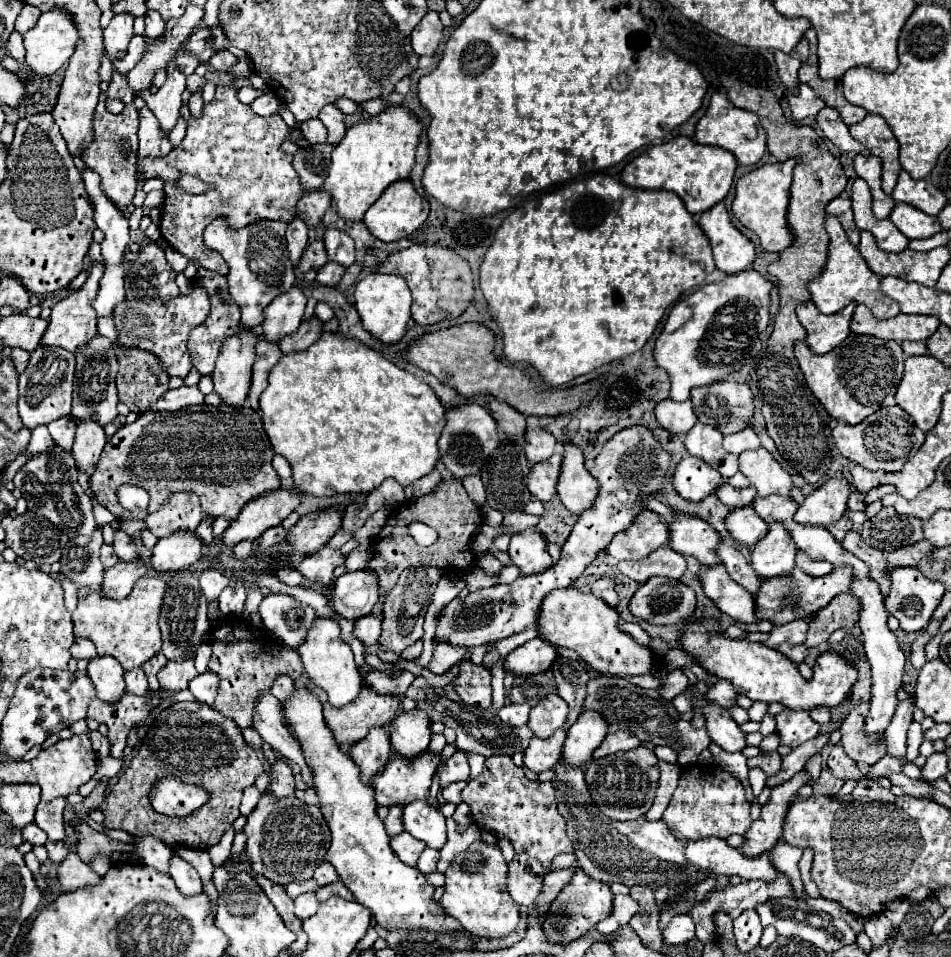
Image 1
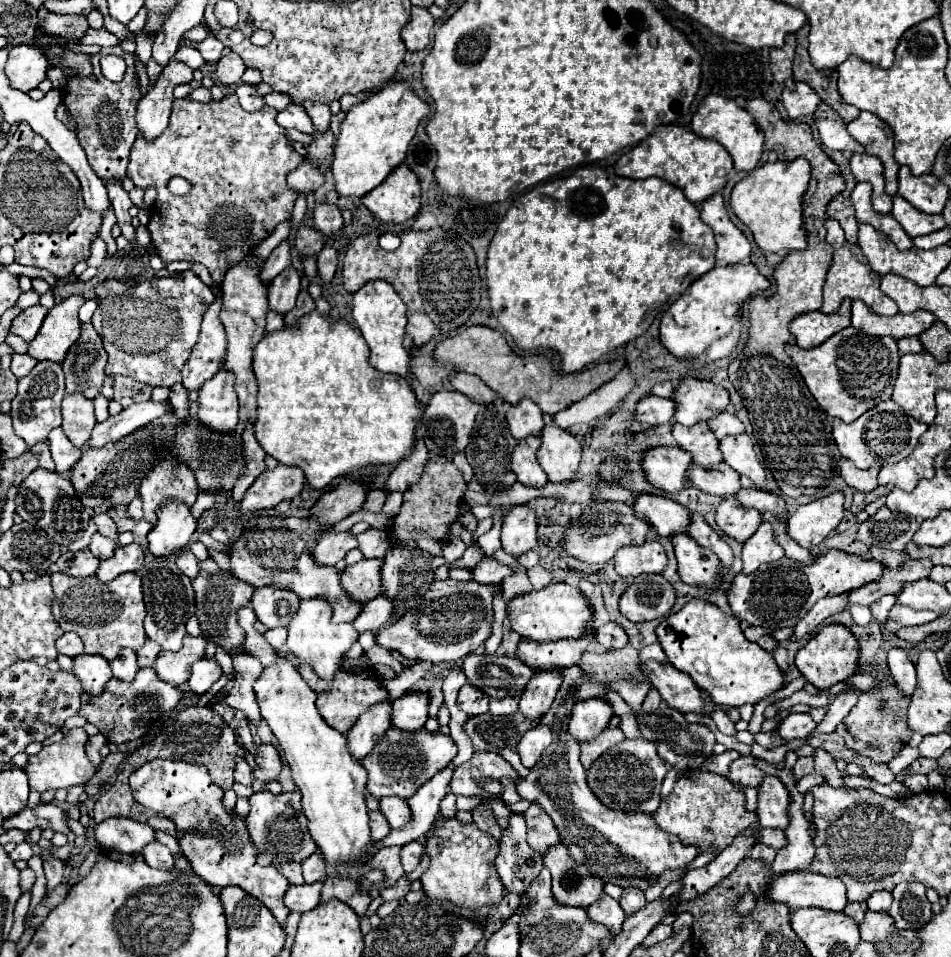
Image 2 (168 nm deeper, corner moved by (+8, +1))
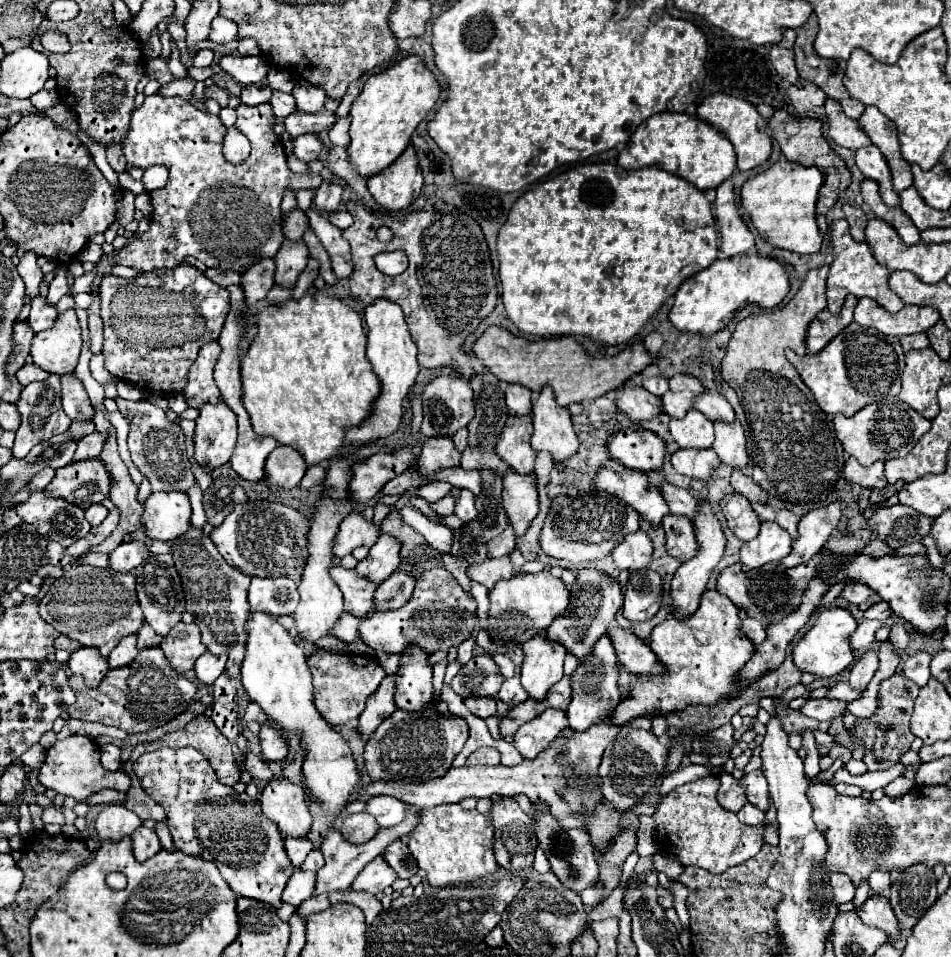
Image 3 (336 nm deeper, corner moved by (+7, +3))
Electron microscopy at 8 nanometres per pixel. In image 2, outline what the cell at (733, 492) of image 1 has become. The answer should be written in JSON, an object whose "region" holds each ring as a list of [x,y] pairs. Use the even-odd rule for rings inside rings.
{"region":[[[720,462],[716,468],[712,470],[704,470],[700,466],[690,466],[688,470],[688,478],[690,482],[704,490],[706,494],[714,494],[714,496],[736,496],[736,490],[740,490],[740,476],[724,462]]]}

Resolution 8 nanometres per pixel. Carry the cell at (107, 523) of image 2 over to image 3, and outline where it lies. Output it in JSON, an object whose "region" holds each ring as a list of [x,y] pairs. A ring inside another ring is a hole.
{"region":[[[91,504],[87,510],[85,510],[85,520],[91,524],[91,526],[99,526],[105,518],[107,518],[107,508],[103,504]]]}

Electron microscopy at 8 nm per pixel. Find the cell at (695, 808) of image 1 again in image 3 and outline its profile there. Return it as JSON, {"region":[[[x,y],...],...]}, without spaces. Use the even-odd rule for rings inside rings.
{"region":[[[703,776],[695,782],[677,786],[667,794],[653,816],[657,824],[657,844],[661,852],[679,858],[683,866],[699,866],[711,874],[721,874],[731,866],[753,858],[763,842],[763,826],[745,826],[737,814],[719,806],[715,794],[719,790],[717,776]]]}

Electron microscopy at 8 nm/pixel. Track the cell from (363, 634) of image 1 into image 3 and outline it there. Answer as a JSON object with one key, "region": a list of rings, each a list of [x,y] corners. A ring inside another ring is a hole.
{"region":[[[395,570],[385,582],[379,584],[375,592],[377,610],[397,610],[401,608],[415,590],[415,578],[411,572]]]}

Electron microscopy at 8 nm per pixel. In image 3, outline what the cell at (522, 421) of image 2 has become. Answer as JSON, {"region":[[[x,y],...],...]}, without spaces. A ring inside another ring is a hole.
{"region":[[[507,384],[505,386],[505,402],[513,414],[517,414],[517,416],[529,414],[531,402],[533,402],[533,392],[521,384]]]}

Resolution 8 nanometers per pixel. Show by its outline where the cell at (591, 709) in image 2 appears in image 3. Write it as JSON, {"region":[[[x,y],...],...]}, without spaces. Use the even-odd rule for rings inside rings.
{"region":[[[601,636],[595,648],[585,656],[577,670],[571,674],[571,702],[567,706],[567,720],[571,730],[575,732],[585,732],[589,726],[599,724],[603,718],[607,718],[617,704],[621,702],[621,692],[617,686],[619,680],[619,666],[617,666],[617,656],[611,644],[609,636]]]}

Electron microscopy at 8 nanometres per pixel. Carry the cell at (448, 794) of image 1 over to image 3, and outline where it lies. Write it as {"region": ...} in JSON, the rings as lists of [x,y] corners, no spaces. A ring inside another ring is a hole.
{"region":[[[459,804],[421,810],[421,824],[409,832],[407,846],[431,886],[471,884],[497,870],[491,820],[477,810],[463,810]]]}

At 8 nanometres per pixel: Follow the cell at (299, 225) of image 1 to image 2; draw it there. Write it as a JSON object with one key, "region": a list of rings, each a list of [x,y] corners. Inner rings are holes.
{"region":[[[284,238],[282,244],[278,248],[272,250],[272,254],[268,256],[266,264],[264,264],[264,270],[260,272],[260,278],[262,280],[272,280],[276,278],[282,270],[286,270],[290,266],[290,260],[292,260],[292,254],[290,254],[290,240]]]}

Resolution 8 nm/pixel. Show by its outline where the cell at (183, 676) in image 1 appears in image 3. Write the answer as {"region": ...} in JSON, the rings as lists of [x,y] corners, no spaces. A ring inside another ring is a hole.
{"region":[[[179,622],[159,644],[165,652],[167,660],[171,662],[173,670],[179,674],[187,674],[193,670],[195,660],[207,652],[207,648],[201,642],[201,630],[197,630],[197,624],[183,624]]]}

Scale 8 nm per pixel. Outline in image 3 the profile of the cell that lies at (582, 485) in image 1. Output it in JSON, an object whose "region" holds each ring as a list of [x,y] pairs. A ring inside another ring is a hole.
{"region":[[[545,386],[533,400],[531,444],[535,452],[551,452],[553,462],[567,460],[579,448],[569,410],[555,404],[553,388],[549,386]]]}

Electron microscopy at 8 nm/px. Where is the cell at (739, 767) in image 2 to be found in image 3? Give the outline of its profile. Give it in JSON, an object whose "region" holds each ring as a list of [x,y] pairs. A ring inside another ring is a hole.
{"region":[[[721,774],[719,780],[721,780],[721,786],[717,790],[717,802],[727,812],[739,812],[739,808],[747,802],[745,800],[745,788],[741,788],[741,790],[735,788],[735,786],[741,786],[741,784],[731,774]]]}

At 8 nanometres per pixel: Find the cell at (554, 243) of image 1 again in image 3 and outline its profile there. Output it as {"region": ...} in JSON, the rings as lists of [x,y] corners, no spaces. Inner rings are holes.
{"region":[[[591,162],[591,164],[579,164],[573,166],[571,170],[565,170],[553,178],[547,178],[545,182],[533,186],[527,190],[511,208],[509,218],[505,226],[499,232],[497,238],[497,252],[499,252],[499,276],[503,284],[503,304],[509,314],[509,318],[515,322],[515,326],[533,336],[543,336],[543,338],[557,338],[557,336],[575,336],[583,334],[593,340],[599,340],[601,344],[623,344],[629,338],[633,338],[643,324],[661,308],[661,304],[677,292],[683,280],[689,276],[701,272],[703,268],[711,266],[717,260],[717,230],[715,230],[715,218],[711,212],[709,200],[703,196],[701,190],[697,190],[693,184],[683,180],[681,176],[669,174],[663,168],[657,166],[645,166],[641,170],[625,170],[617,164],[609,162]]]}

